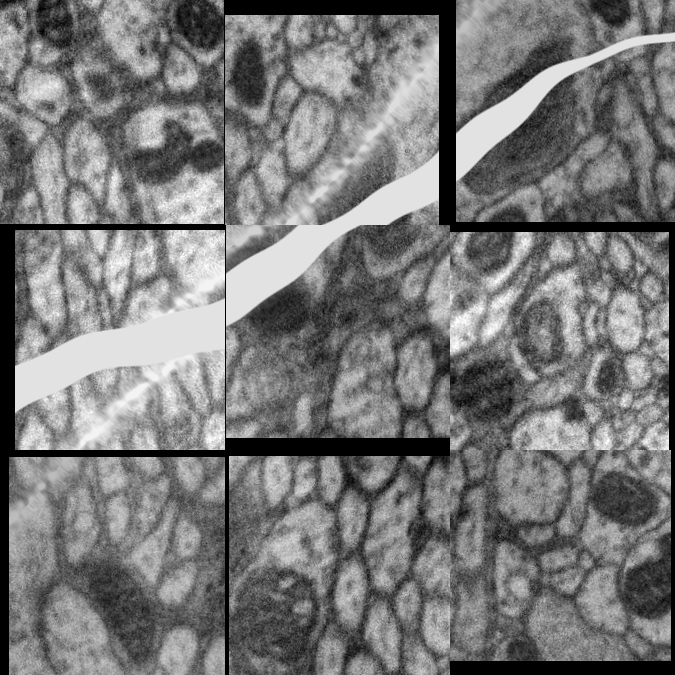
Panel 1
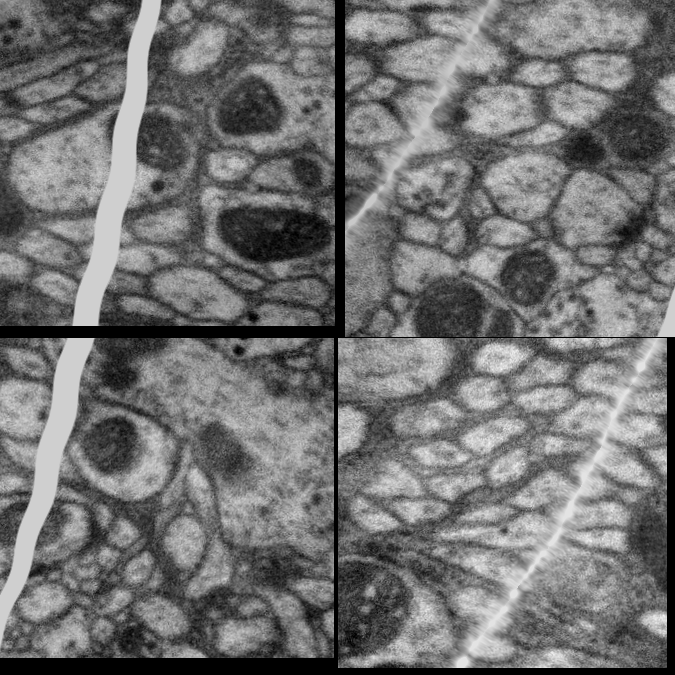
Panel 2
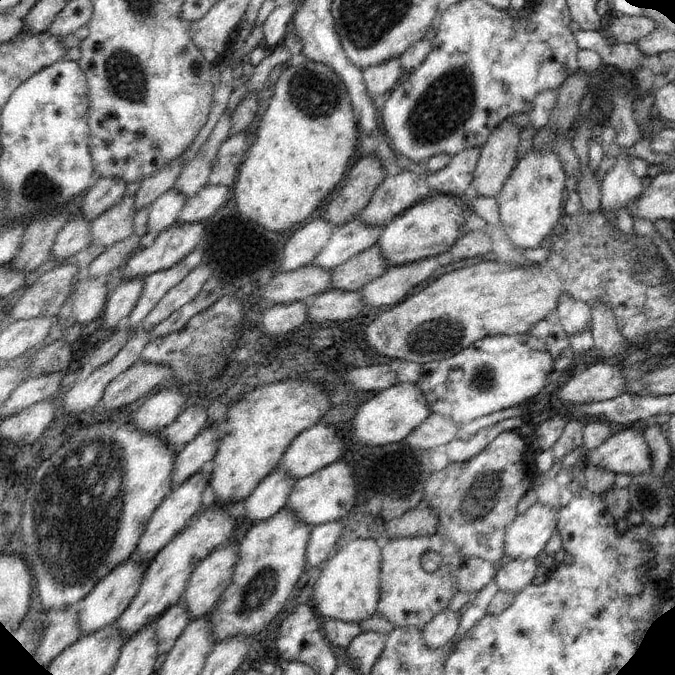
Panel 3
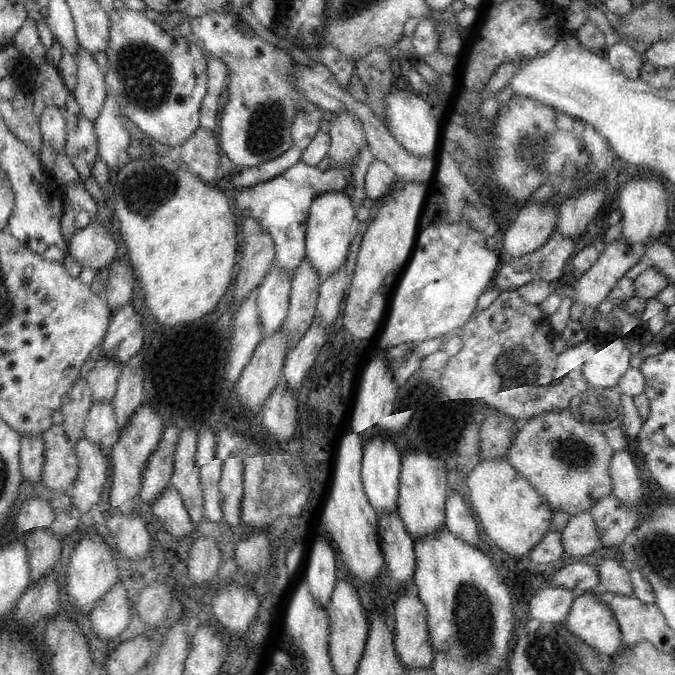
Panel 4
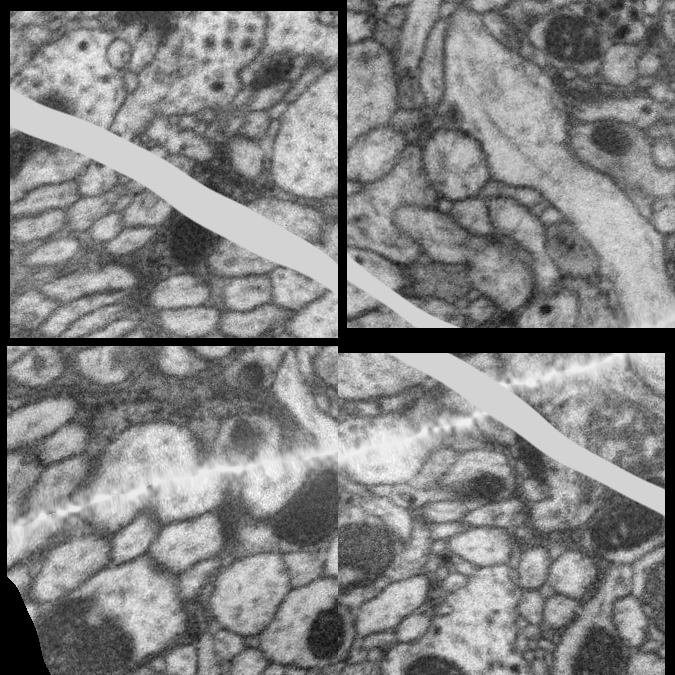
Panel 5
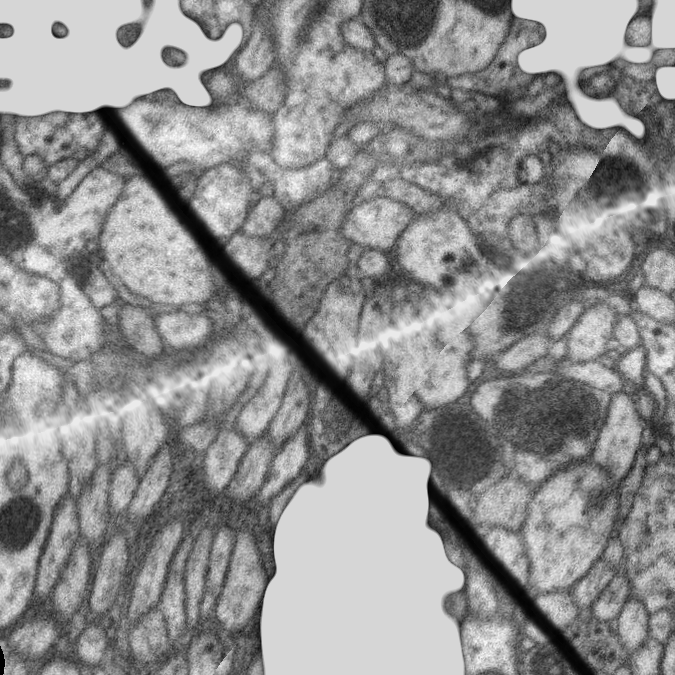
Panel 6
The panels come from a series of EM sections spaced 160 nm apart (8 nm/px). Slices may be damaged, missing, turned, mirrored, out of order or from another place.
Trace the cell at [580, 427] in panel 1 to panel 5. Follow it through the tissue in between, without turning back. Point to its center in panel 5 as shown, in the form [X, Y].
[320, 623]

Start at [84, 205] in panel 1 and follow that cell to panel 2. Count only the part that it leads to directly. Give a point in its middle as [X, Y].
[62, 84]

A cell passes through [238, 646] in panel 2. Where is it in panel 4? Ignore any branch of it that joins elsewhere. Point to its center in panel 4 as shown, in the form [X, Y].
[643, 206]

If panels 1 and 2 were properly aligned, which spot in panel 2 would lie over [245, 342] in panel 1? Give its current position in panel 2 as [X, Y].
[643, 555]

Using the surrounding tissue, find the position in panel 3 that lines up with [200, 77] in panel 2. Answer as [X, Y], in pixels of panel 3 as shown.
[321, 19]

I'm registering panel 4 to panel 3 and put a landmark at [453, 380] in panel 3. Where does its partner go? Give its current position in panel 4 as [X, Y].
[422, 285]

